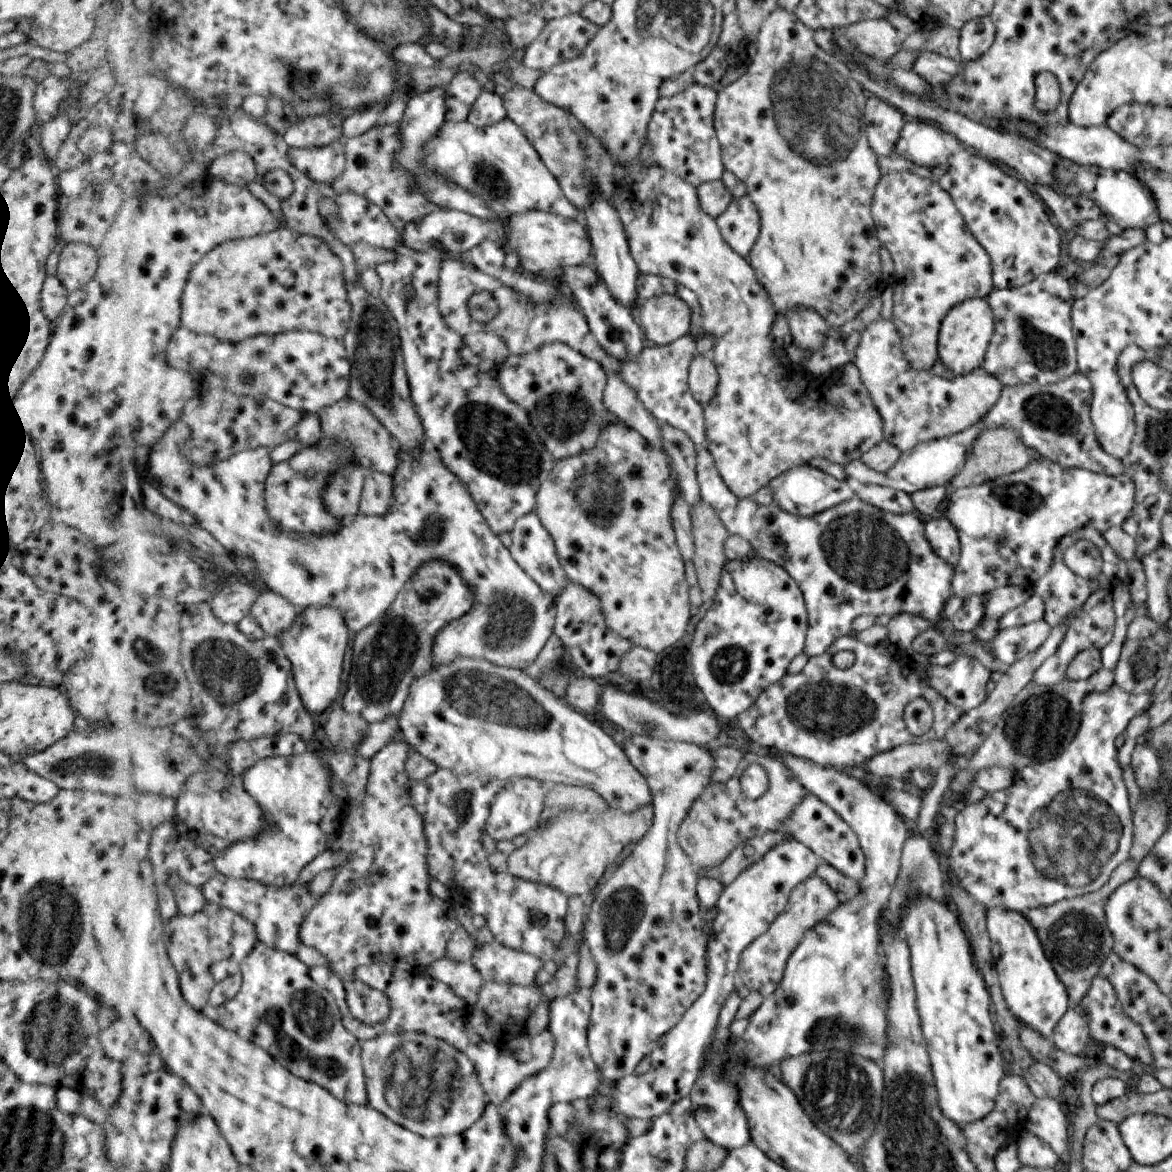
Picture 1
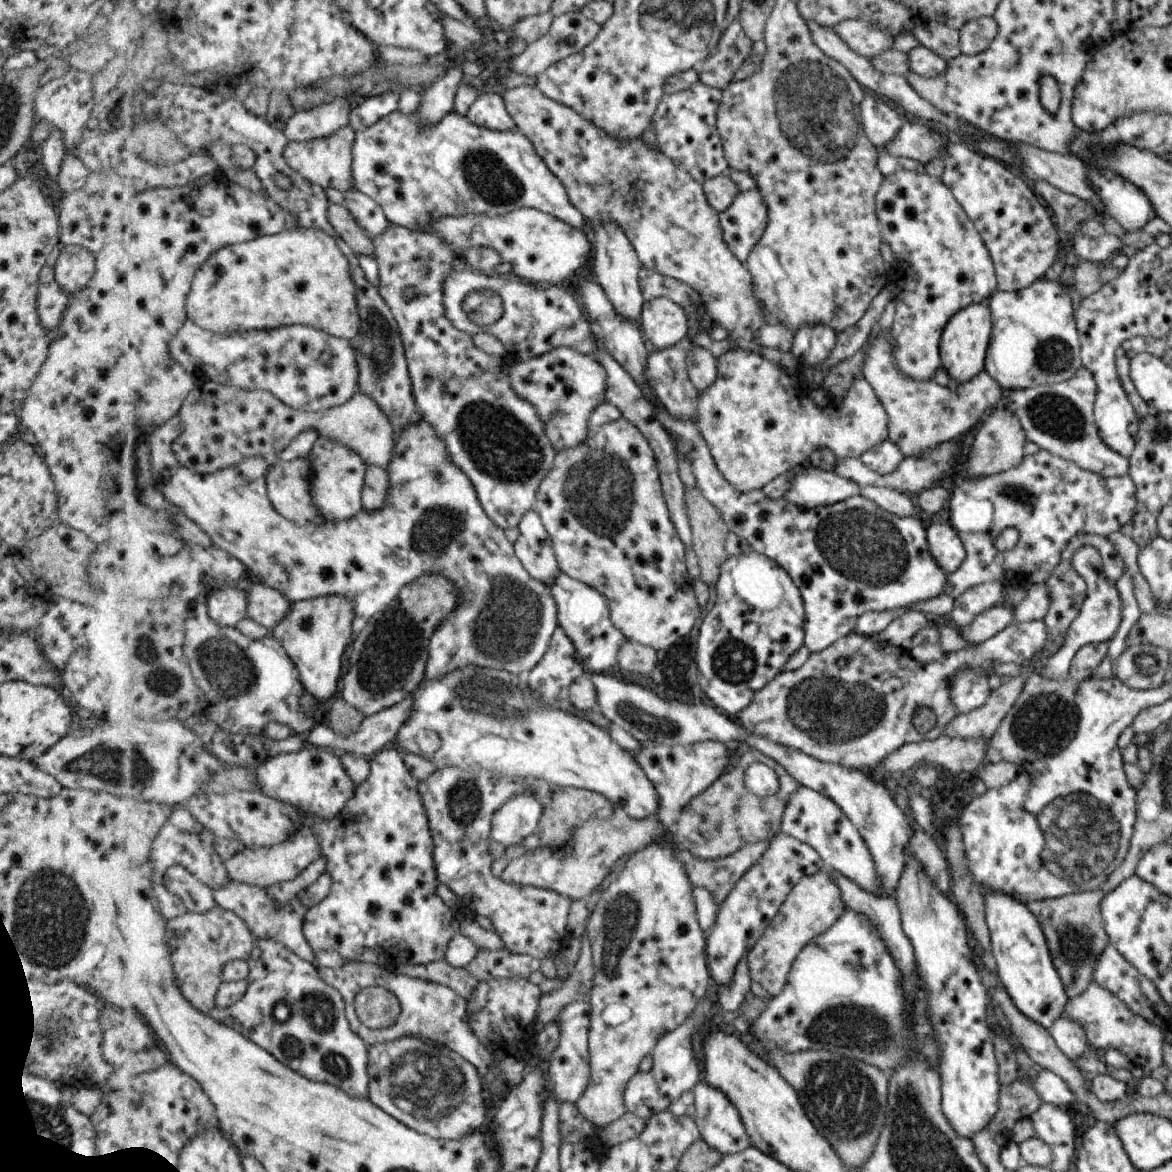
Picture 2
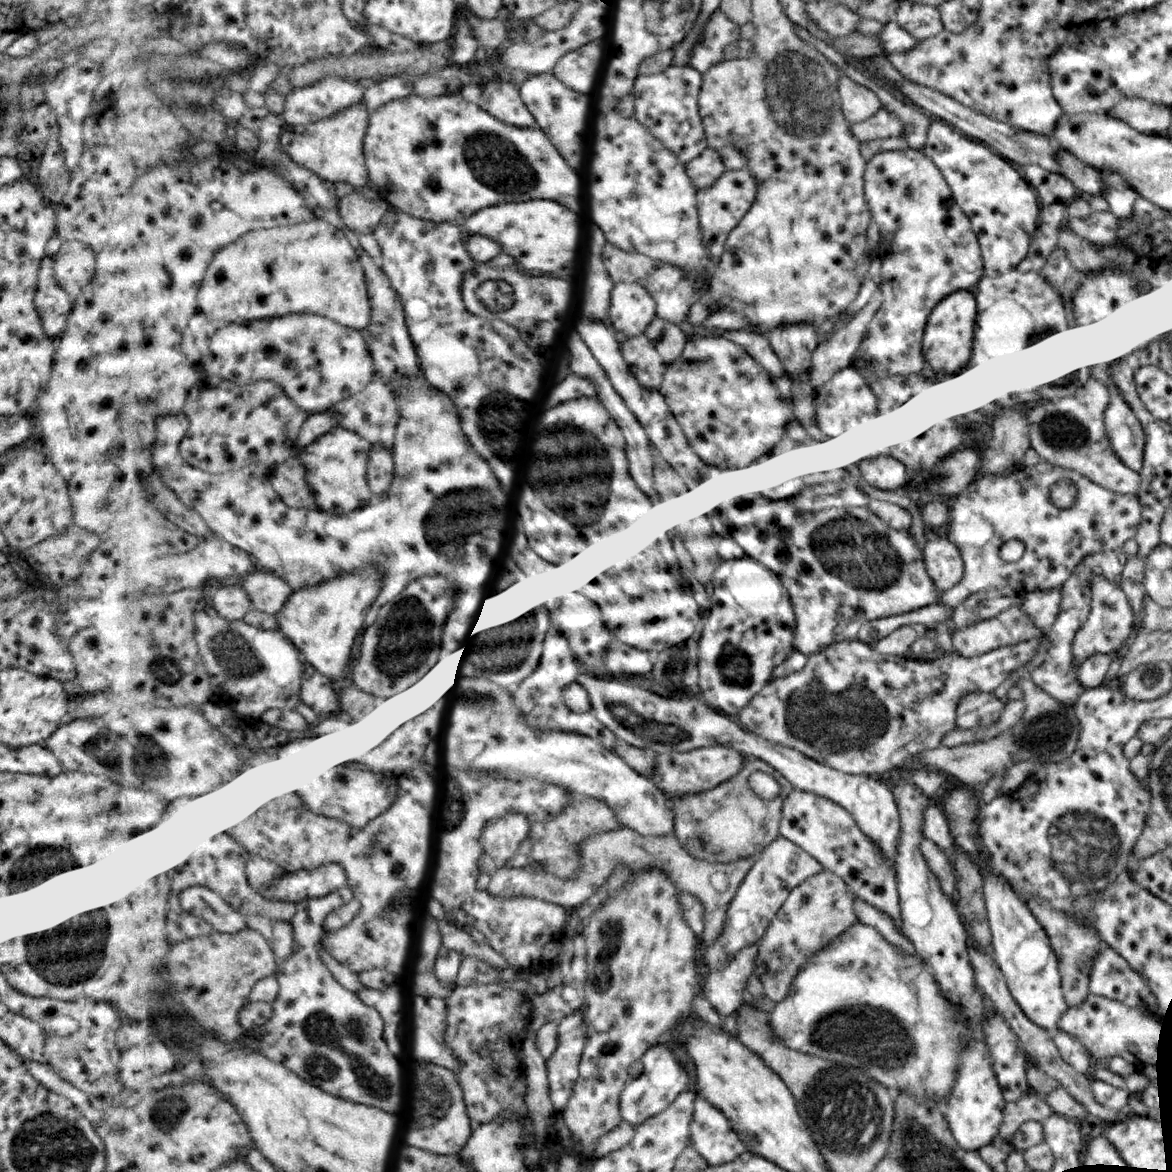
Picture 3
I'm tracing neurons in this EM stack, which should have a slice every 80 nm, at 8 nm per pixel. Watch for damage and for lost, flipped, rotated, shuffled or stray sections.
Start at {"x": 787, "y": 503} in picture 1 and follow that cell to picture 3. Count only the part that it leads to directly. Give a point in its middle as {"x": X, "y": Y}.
{"x": 846, "y": 494}

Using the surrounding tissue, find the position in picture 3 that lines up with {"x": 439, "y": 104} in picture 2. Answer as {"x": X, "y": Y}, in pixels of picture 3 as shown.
{"x": 447, "y": 94}

